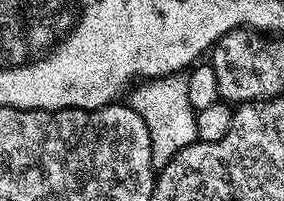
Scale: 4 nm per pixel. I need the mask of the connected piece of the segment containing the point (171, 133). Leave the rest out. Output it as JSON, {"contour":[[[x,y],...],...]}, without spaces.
{"contour":[[[180,75],[153,77],[136,87],[130,104],[142,117],[142,123],[146,123],[146,131],[150,133],[153,166],[163,167],[174,159],[174,155],[178,155],[178,151],[196,141],[196,111],[190,103],[187,80]]]}

